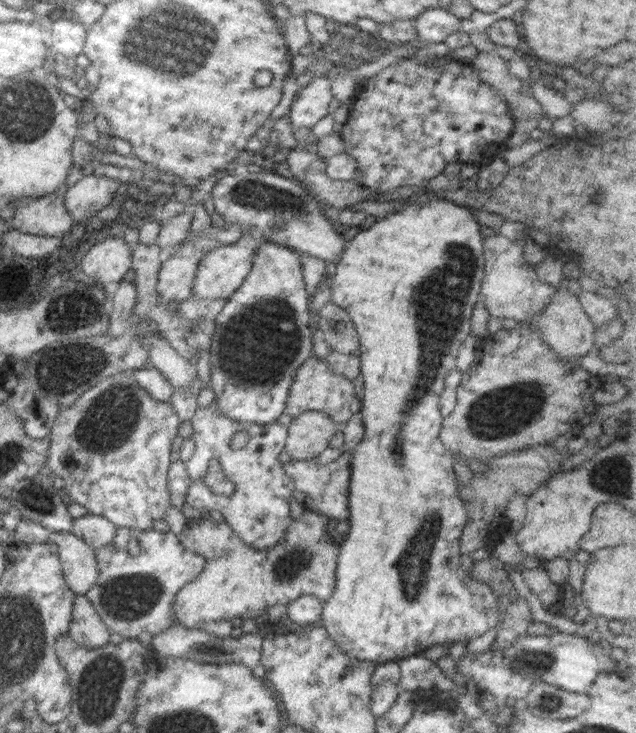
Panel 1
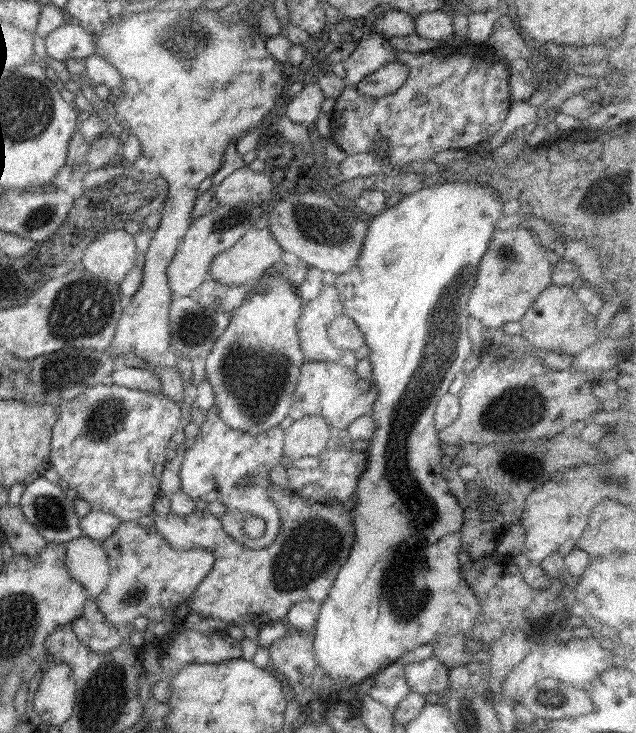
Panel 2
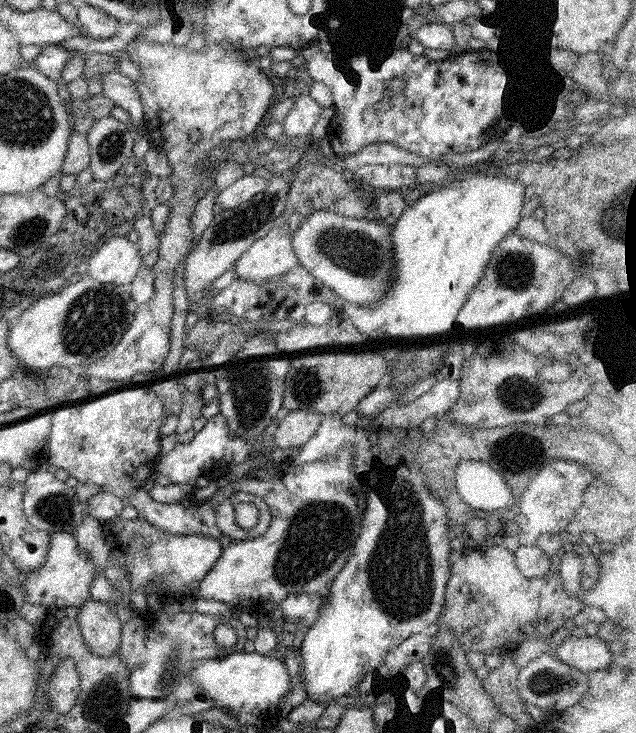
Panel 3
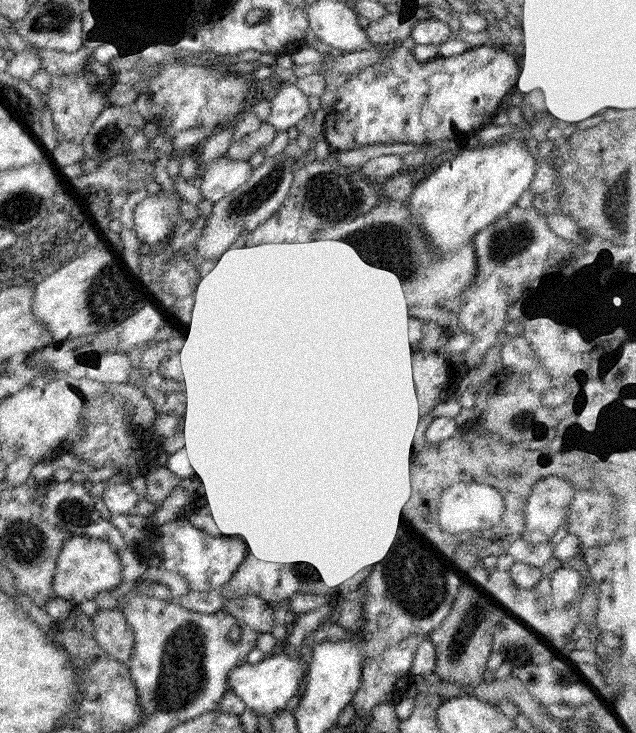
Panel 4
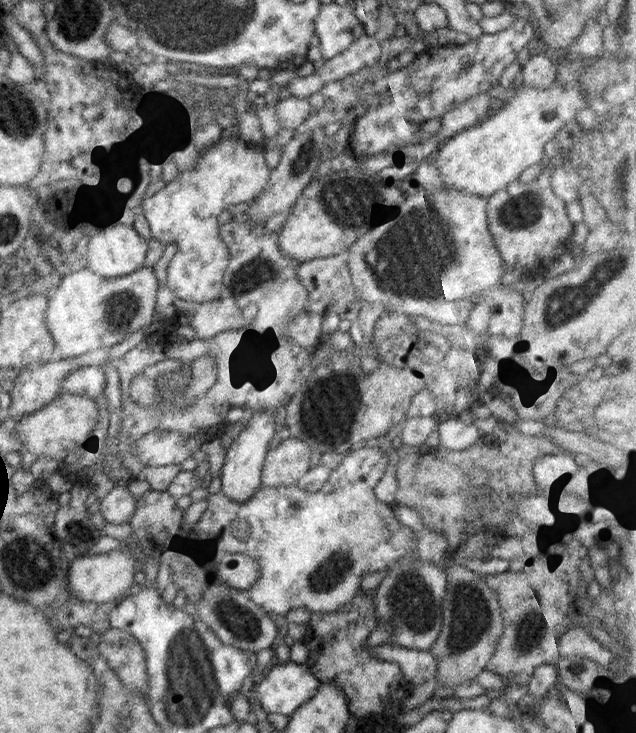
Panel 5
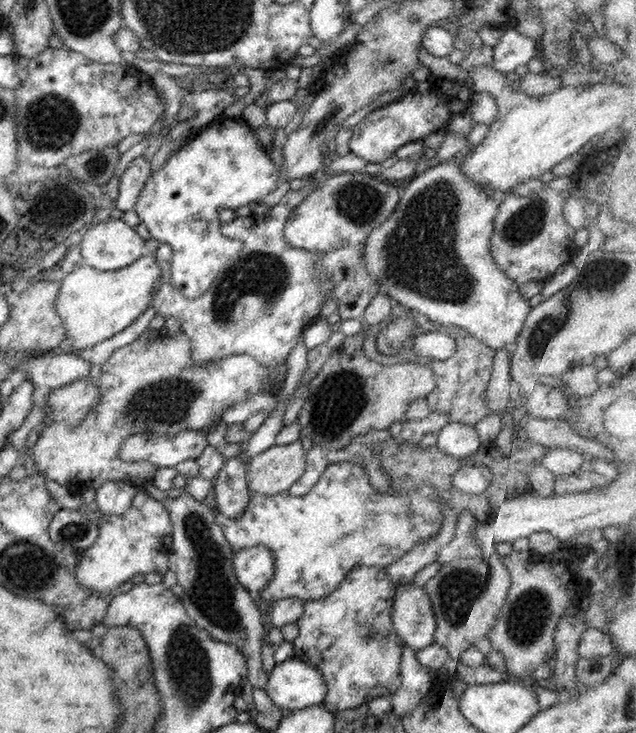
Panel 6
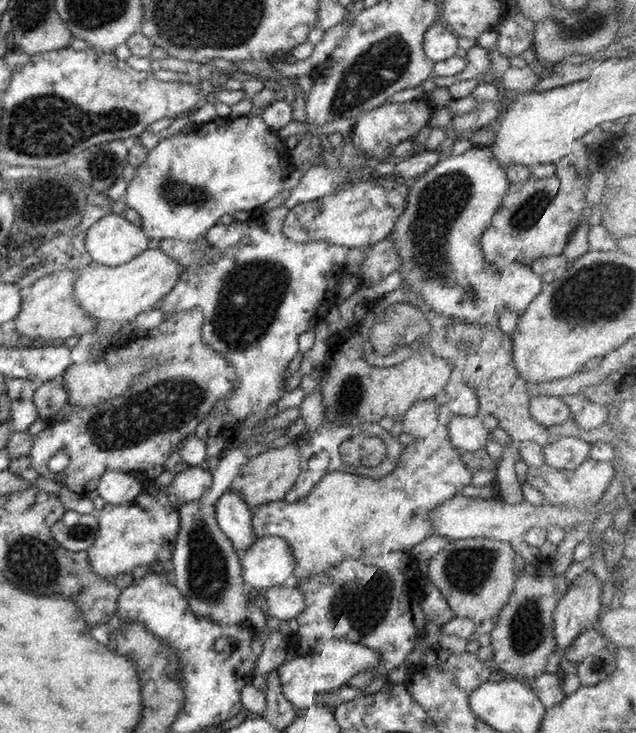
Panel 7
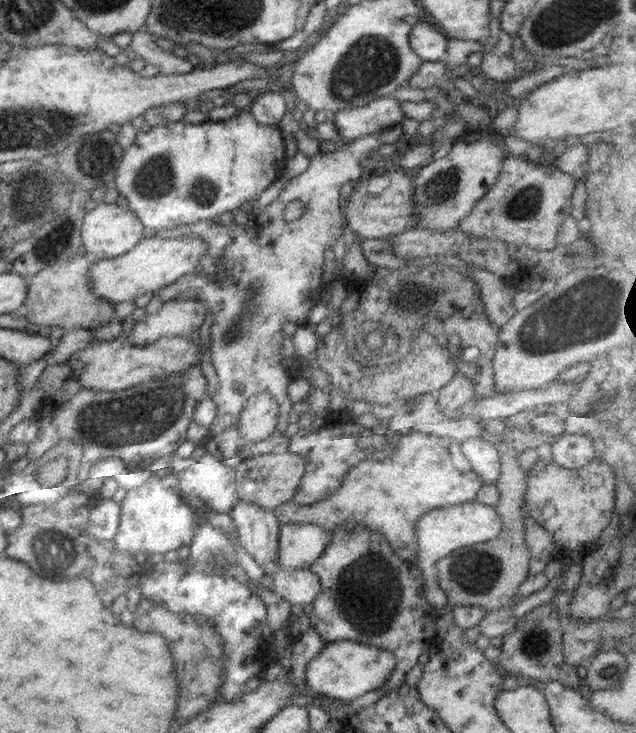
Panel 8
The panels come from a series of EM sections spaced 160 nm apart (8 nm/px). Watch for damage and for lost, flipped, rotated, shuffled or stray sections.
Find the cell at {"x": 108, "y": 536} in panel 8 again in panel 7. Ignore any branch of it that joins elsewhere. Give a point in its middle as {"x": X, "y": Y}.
{"x": 76, "y": 532}

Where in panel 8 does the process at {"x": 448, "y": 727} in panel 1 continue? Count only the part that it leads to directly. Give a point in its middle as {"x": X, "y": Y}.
{"x": 524, "y": 710}

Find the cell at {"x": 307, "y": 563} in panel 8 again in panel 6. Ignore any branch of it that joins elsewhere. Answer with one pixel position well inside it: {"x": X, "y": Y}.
{"x": 254, "y": 567}

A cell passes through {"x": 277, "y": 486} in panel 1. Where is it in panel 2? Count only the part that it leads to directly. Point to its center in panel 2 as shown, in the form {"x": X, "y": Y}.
{"x": 213, "y": 470}

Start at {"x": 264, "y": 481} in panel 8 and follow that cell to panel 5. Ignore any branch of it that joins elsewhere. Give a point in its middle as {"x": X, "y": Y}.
{"x": 286, "y": 464}

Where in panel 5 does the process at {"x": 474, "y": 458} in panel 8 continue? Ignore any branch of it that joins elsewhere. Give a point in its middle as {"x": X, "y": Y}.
{"x": 457, "y": 435}

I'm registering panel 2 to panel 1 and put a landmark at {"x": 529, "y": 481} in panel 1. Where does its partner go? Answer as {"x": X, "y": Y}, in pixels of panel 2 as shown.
{"x": 529, "y": 481}

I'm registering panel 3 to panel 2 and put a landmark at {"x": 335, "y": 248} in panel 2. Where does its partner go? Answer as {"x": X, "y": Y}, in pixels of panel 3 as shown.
{"x": 339, "y": 262}

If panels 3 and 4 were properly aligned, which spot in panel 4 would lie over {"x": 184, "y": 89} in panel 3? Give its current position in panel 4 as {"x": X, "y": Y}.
{"x": 175, "y": 85}

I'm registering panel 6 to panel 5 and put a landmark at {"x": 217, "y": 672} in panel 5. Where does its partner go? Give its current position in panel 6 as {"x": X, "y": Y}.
{"x": 211, "y": 670}

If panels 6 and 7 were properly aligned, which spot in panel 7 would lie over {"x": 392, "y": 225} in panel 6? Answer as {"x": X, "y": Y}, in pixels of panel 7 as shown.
{"x": 391, "y": 223}

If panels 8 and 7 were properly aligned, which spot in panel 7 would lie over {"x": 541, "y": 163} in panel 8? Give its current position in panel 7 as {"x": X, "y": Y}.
{"x": 549, "y": 170}

